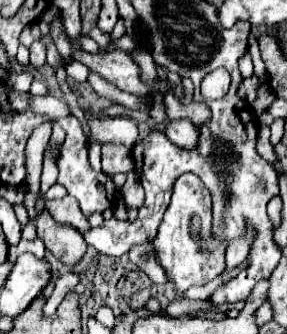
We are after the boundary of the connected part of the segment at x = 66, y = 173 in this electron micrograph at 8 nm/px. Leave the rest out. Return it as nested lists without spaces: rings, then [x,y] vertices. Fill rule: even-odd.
[[[70,115],[70,117],[58,119],[58,123],[66,133],[64,145],[62,145],[62,153],[60,153],[60,159],[58,159],[58,169],[60,169],[58,183],[66,187],[68,195],[78,199],[80,209],[82,209],[82,213],[86,217],[90,217],[94,213],[104,213],[116,201],[116,185],[114,185],[112,177],[96,173],[90,167],[90,163],[88,163],[88,137],[82,131],[80,119],[76,115]]]

